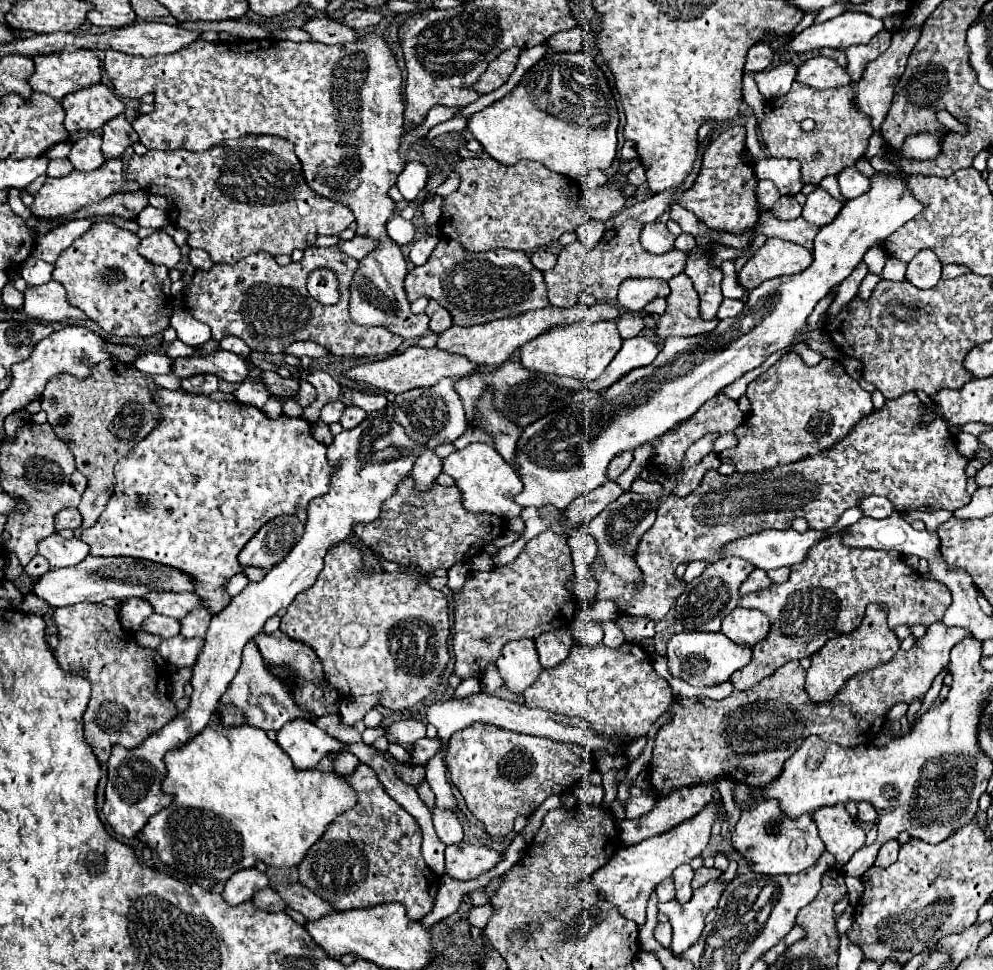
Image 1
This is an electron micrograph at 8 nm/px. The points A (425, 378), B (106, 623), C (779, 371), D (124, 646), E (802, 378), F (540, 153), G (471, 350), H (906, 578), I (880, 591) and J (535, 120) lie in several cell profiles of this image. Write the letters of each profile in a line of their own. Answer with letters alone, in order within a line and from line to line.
A
B D
C E
F J
G
H I

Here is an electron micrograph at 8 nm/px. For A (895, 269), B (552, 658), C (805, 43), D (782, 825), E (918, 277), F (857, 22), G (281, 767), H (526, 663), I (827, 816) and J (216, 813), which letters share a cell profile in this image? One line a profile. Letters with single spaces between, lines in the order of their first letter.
A
B
C F
D
E
G J
H
I

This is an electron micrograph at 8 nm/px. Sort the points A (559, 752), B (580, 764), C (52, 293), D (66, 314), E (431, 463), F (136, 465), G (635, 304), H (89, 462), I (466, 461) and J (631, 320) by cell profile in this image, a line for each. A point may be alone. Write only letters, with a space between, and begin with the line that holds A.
A B
C D
E
F
G
H
I
J

